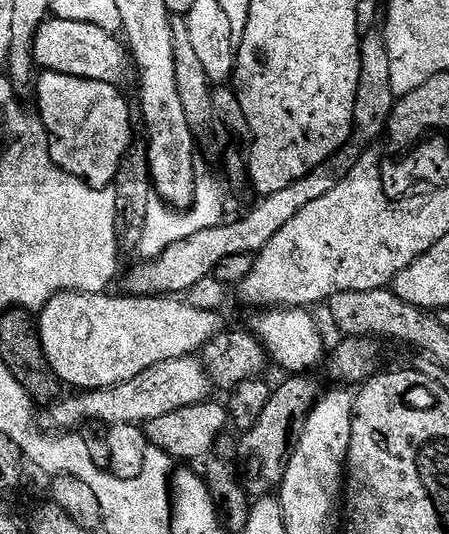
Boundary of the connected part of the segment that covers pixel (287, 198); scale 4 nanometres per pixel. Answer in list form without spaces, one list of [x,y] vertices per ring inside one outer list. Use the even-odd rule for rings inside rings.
[[[383,32],[365,33],[360,39],[360,74],[358,95],[354,103],[354,123],[346,144],[329,161],[324,161],[290,187],[282,187],[282,191],[274,191],[260,199],[245,217],[238,218],[233,225],[221,223],[206,231],[198,231],[198,235],[190,235],[190,239],[182,239],[182,243],[174,243],[174,247],[168,247],[162,255],[141,260],[141,265],[123,274],[123,292],[134,297],[184,295],[194,287],[194,283],[213,276],[222,259],[230,255],[259,253],[266,247],[266,243],[270,243],[270,239],[274,239],[274,235],[278,235],[278,231],[282,231],[282,227],[286,227],[286,223],[290,223],[290,219],[294,219],[294,215],[298,215],[298,211],[302,211],[302,207],[314,203],[314,199],[322,199],[322,195],[338,187],[338,183],[342,183],[342,179],[354,171],[354,163],[358,163],[360,156],[376,143],[372,141],[385,136],[397,100],[396,93],[390,87],[390,51],[386,51]]]

